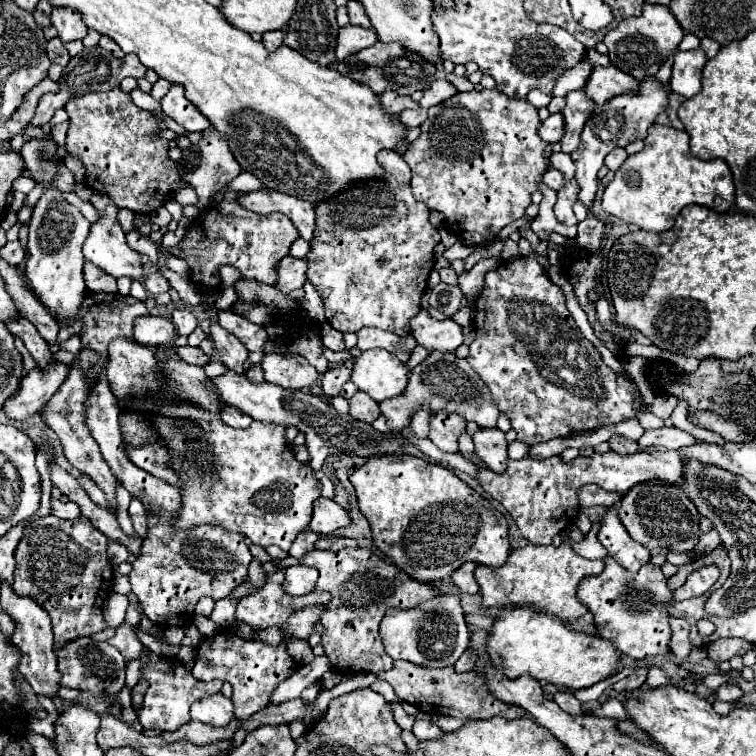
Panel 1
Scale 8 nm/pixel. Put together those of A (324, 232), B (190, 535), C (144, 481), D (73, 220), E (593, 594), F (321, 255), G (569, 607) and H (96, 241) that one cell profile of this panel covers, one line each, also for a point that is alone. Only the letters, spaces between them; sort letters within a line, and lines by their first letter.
A F
B C
D
E
G
H

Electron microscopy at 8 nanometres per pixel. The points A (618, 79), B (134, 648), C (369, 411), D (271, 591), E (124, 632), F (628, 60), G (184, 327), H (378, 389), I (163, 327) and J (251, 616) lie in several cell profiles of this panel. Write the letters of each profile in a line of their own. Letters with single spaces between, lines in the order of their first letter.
A
B E
C
D J
F
G
H
I

